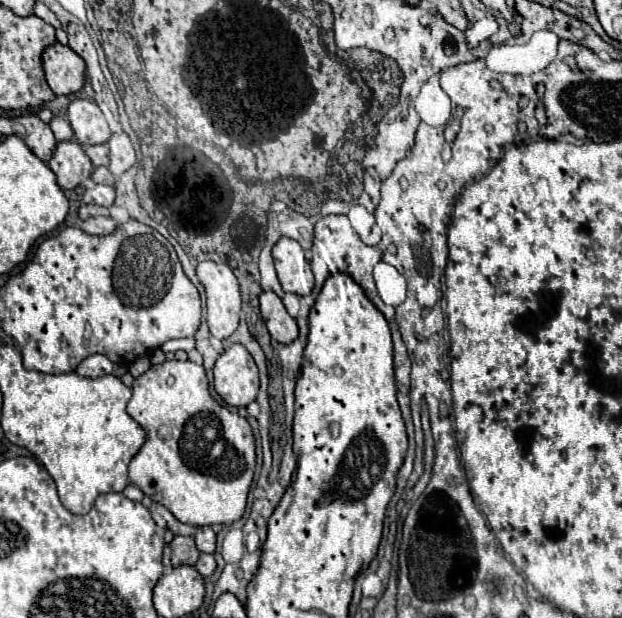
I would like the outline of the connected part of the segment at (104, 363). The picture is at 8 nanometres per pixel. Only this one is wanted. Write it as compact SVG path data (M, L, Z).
M89 355L77 365L75 373L83 377L103 377L113 373L113 363L105 355Z

